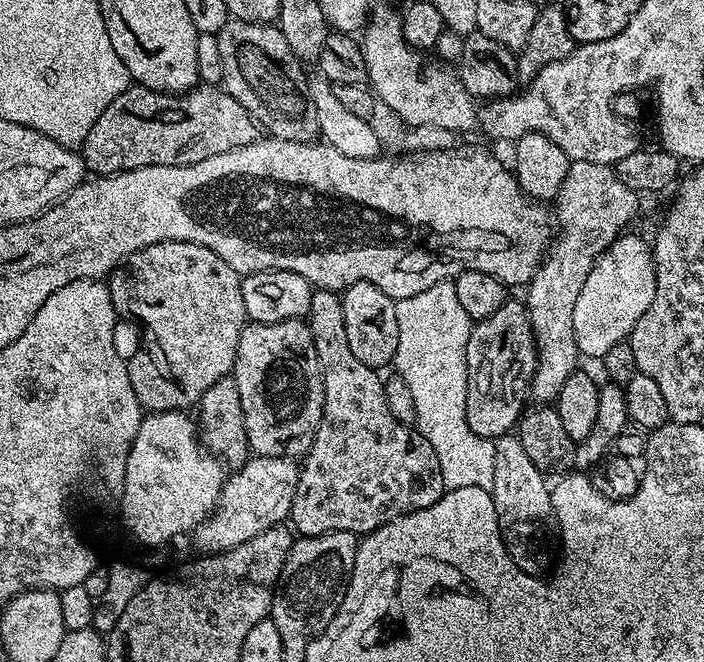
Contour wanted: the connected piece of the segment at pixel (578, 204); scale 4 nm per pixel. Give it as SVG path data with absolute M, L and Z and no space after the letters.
M571 161L568 177L564 185L560 187L559 196L555 197L557 204L555 215L564 219L564 225L559 225L558 235L547 253L546 259L540 265L540 271L536 273L532 283L527 285L528 300L526 307L532 318L532 331L536 334L538 345L538 371L535 380L532 381L532 396L540 399L540 402L552 402L559 396L566 378L570 378L577 371L576 360L581 359L580 351L576 345L574 336L574 310L578 298L585 291L590 277L594 272L594 261L597 259L596 240L611 242L625 231L624 228L636 216L640 208L641 197L629 181L615 167L594 162Z

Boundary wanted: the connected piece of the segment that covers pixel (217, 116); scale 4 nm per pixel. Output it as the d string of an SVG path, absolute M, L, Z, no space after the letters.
M133 83L125 92L118 94L106 110L102 110L98 122L90 128L82 145L85 165L93 168L96 176L113 176L115 172L138 170L142 166L186 166L197 164L206 158L214 158L214 154L226 154L230 150L238 150L242 146L257 143L258 125L256 119L223 87L204 88L197 86L190 92L173 94L144 88Z

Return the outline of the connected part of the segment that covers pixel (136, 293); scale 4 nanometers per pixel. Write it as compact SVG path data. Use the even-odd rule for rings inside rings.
M167 240L166 242L158 242L157 244L146 246L128 257L121 267L117 268L115 272L107 277L106 283L112 295L112 304L116 307L117 317L124 318L124 315L129 312L144 327L144 356L152 363L152 368L156 371L156 376L138 376L138 374L132 376L134 394L138 398L141 409L147 410L149 413L178 412L191 409L191 404L192 407L199 405L200 397L203 396L206 390L210 390L210 386L214 386L214 382L218 382L235 369L238 342L248 320L246 306L242 302L241 279L240 273L232 269L225 260L218 258L218 254L214 254L214 250L210 250L201 244L182 242L181 240ZM172 384L180 392L172 392Z

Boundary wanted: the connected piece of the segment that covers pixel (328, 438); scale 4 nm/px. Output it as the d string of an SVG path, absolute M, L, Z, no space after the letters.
M325 288L315 289L306 323L314 334L314 344L322 362L325 406L324 417L312 449L302 460L300 481L294 494L290 517L291 527L297 533L300 531L301 537L325 536L331 532L371 534L391 520L397 520L399 516L435 506L446 491L438 454L434 454L434 446L430 446L430 442L420 431L394 418L392 407L388 405L385 381L380 381L381 373L358 362L354 350L350 350L350 342L346 336L346 310L341 293Z

